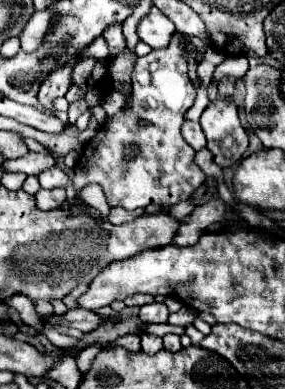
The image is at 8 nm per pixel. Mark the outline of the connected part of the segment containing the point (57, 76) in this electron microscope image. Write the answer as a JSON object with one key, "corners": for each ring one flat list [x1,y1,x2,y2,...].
{"corners":[[67,67,65,69,55,69,39,87,39,93,37,93,37,99,41,103,41,107,45,109,53,109,53,99,57,97,65,97,67,89,71,87,71,71,73,67]]}

